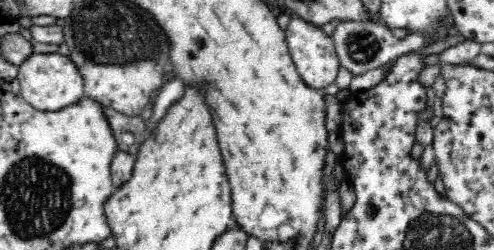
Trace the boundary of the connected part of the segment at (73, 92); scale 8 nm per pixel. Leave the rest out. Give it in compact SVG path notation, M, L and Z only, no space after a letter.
M34 53L18 66L17 79L22 98L39 111L56 112L70 104L76 104L85 96L83 76L69 56L58 53Z

